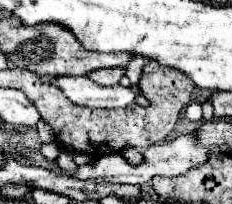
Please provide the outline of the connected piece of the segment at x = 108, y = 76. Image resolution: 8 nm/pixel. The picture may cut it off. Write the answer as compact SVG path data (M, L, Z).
M108 68L108 70L96 70L96 72L90 72L88 78L94 80L96 84L102 84L102 86L114 86L118 84L118 80L124 76L124 68Z

